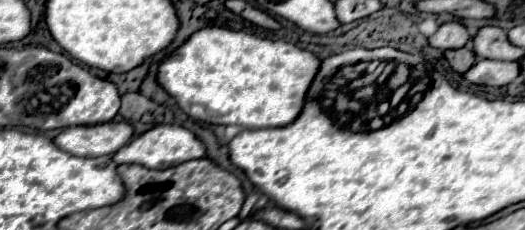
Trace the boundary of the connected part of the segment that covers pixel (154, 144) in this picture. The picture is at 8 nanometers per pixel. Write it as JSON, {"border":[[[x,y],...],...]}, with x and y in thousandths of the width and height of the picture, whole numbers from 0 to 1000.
{"border":[[[299,543],[284,570],[253,596],[238,639],[230,639],[215,674],[215,700],[223,717],[257,709],[257,717],[269,717],[280,735],[322,735],[356,691],[383,691],[383,683],[390,683],[390,639],[360,561],[341,552],[341,543]]]}

